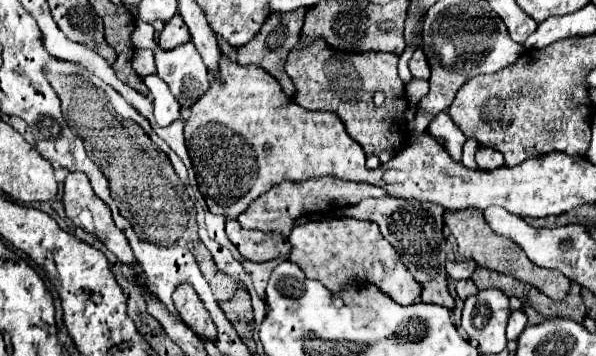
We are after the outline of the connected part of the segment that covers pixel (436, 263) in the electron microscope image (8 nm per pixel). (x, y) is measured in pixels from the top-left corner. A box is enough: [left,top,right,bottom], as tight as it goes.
[332,197,454,309]

